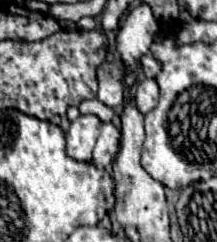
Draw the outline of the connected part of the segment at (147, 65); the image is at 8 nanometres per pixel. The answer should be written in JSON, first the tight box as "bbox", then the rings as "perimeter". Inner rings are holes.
{"bbox":[140,55,160,79],"perimeter":[[[144,55],[140,63],[142,63],[142,71],[146,73],[146,77],[152,77],[154,79],[160,73],[160,63],[154,61],[152,55]]]}

